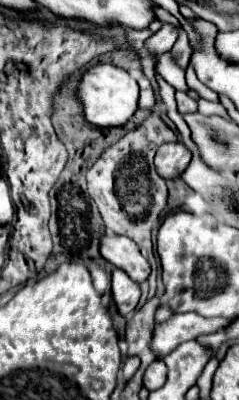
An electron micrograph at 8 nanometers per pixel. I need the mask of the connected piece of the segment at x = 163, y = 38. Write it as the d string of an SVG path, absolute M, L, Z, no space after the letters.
M164 23L162 29L158 33L154 33L144 47L148 47L148 53L152 57L162 55L162 53L168 53L172 49L172 45L176 43L176 37L178 37L178 31L172 25Z

